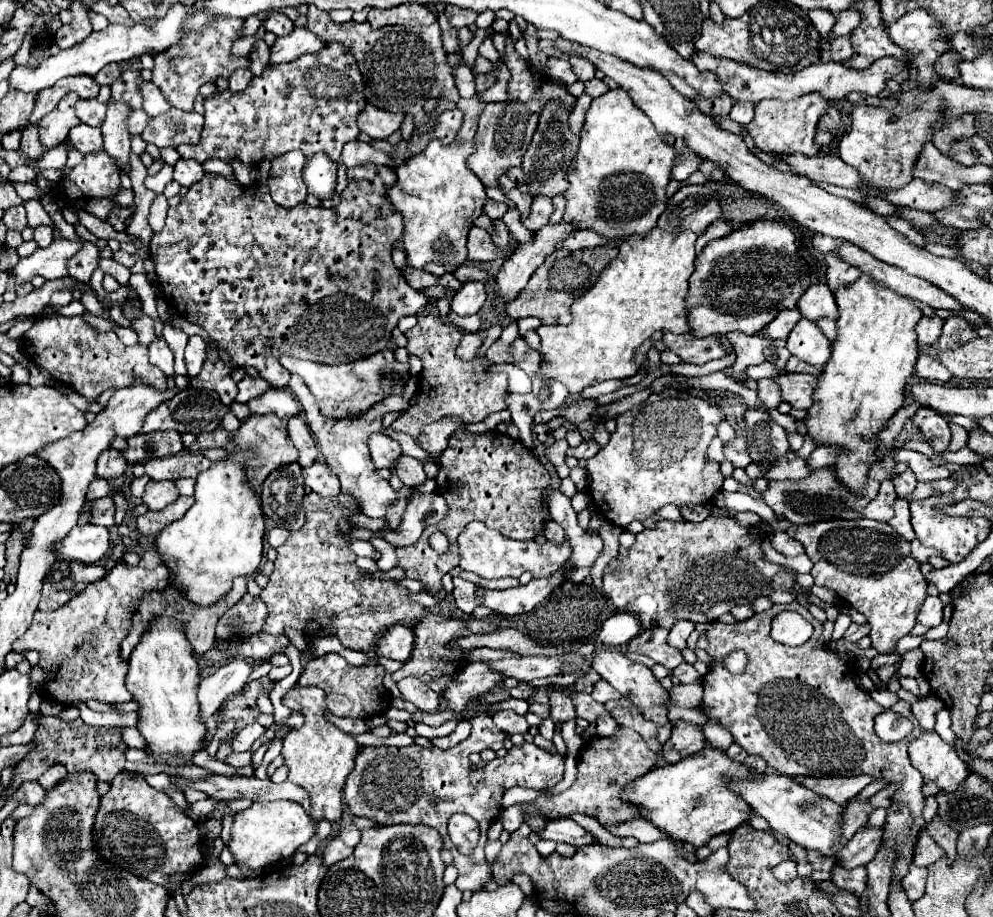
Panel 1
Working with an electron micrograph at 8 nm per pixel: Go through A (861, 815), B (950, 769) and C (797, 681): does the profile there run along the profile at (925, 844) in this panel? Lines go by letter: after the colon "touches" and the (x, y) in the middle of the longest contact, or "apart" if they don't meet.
A: apart
B: apart
C: touches (914, 841)

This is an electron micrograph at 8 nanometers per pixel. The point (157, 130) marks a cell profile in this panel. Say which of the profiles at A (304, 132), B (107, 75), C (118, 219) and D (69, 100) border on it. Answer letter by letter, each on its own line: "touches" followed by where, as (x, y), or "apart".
A: touches (200, 137)
B: apart
C: apart
D: apart

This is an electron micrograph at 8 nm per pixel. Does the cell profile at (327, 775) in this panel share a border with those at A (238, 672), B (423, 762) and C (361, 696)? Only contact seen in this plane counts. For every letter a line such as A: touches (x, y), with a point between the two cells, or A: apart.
A: apart
B: touches (348, 775)
C: touches (318, 688)

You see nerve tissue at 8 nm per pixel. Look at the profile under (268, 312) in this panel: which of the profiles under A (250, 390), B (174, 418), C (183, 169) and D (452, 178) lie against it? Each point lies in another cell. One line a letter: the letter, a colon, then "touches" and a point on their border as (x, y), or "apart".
A: touches (267, 381)
B: touches (210, 391)
C: touches (198, 181)
D: touches (394, 206)

